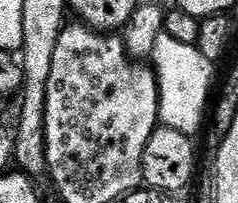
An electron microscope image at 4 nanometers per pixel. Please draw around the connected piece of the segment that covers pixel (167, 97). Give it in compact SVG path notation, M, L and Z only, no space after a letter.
M165 30L160 34L160 38L156 38L156 50L152 57L152 67L154 75L158 78L158 119L163 125L172 130L180 130L180 134L194 138L197 132L202 128L202 119L207 119L208 105L212 100L212 92L210 96L210 83L214 80L215 65L210 63L208 58L204 58L197 46L185 44L184 42L176 42L176 40L168 35Z

